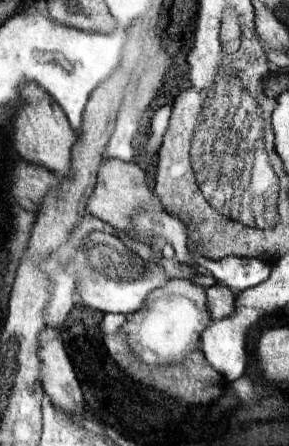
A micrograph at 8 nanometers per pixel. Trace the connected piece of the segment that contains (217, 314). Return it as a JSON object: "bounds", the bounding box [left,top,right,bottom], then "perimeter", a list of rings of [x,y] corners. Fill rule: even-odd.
{"bounds":[206,283,234,319],"perimeter":[[[216,283],[208,287],[206,293],[208,293],[208,307],[214,319],[228,317],[234,311],[234,293],[228,287]]]}

